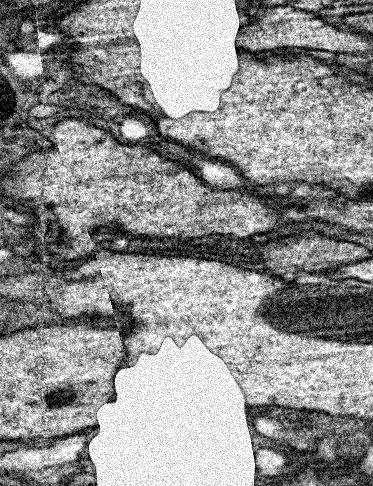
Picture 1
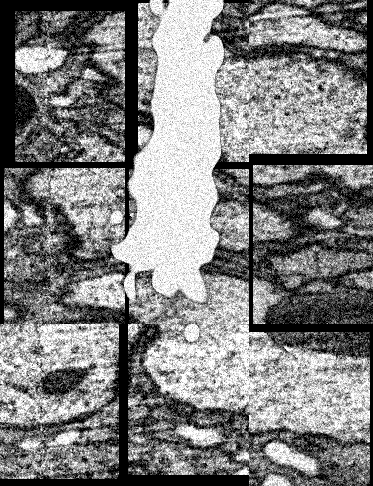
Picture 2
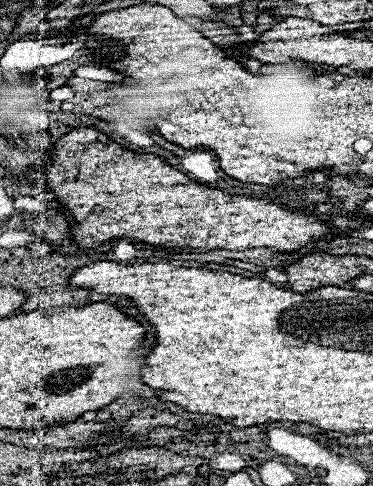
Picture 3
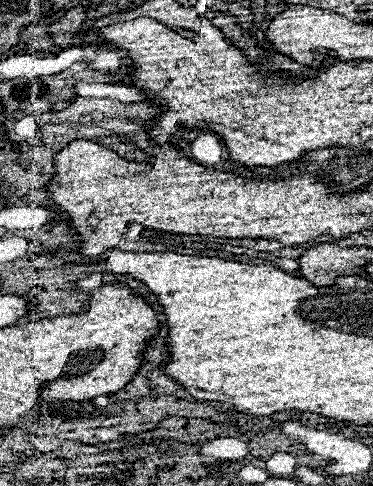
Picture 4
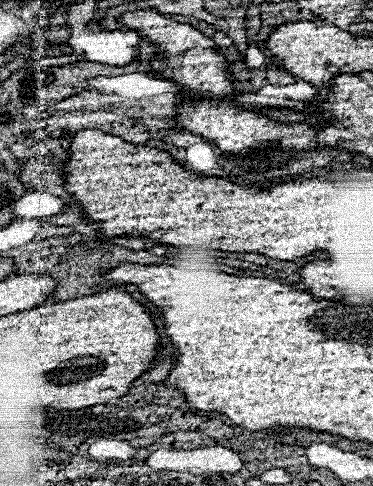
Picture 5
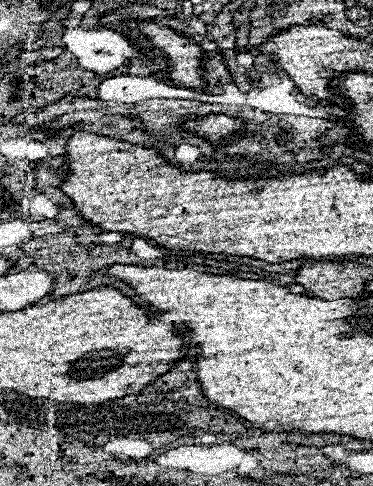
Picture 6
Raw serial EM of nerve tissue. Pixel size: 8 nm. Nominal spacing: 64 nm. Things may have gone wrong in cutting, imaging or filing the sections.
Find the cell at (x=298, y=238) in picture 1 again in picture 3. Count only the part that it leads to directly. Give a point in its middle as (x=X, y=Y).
(x=320, y=270)

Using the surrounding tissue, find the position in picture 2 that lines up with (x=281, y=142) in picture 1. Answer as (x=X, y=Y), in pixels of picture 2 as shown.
(x=271, y=138)

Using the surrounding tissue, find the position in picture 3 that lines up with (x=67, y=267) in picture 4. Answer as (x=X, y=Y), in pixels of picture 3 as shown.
(x=73, y=255)

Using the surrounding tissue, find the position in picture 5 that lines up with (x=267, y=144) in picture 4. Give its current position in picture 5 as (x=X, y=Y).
(x=261, y=156)

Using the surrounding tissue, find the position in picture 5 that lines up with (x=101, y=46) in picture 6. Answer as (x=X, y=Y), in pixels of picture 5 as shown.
(x=113, y=44)

